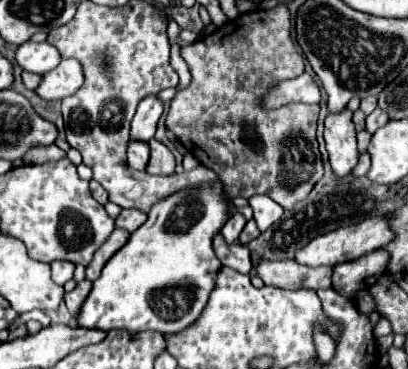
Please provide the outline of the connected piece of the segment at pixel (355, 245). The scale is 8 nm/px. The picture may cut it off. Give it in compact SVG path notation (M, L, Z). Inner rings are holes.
M370 217L364 219L360 223L354 223L350 227L338 227L326 235L318 235L314 241L310 241L306 247L302 247L296 255L294 261L308 265L308 267L322 267L322 265L338 265L338 263L346 263L350 259L356 259L358 255L376 251L380 247L384 247L386 243L390 243L392 239L392 231L388 227L388 219L386 217Z

